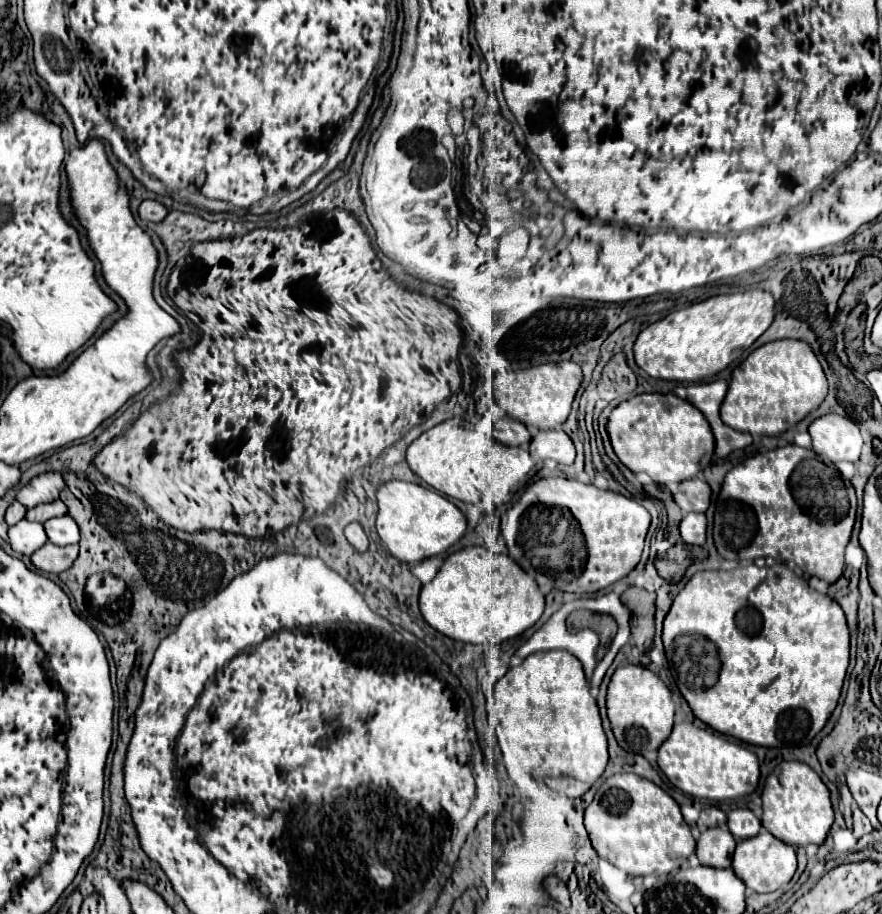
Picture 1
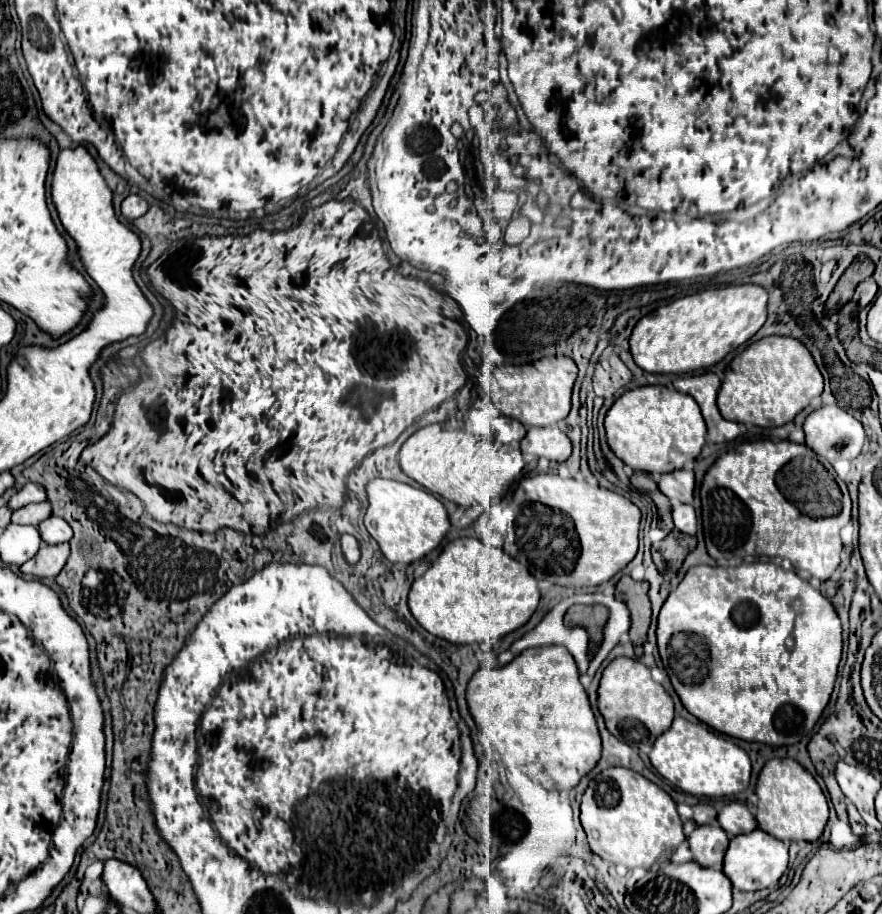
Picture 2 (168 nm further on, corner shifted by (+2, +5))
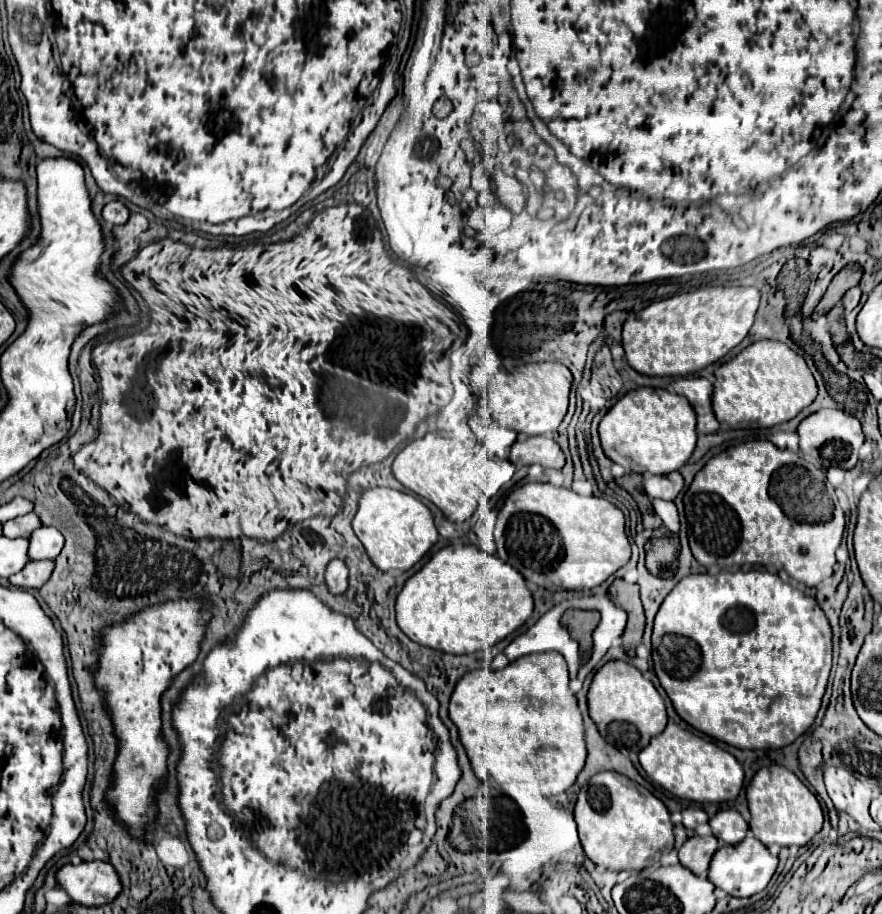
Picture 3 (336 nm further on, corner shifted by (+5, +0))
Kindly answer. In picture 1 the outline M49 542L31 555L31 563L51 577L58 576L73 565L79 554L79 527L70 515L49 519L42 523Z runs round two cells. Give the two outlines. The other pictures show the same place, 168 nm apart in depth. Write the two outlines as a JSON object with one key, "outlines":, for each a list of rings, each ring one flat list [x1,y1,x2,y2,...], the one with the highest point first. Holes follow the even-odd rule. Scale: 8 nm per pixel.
{"outlines":[[[68,514,49,519,42,525,47,533,49,542,53,543,53,545,74,545,80,541,79,527]],[[47,542,42,549,38,549,30,556,30,561,42,573,54,577,73,565,79,550,78,544,59,546]]]}

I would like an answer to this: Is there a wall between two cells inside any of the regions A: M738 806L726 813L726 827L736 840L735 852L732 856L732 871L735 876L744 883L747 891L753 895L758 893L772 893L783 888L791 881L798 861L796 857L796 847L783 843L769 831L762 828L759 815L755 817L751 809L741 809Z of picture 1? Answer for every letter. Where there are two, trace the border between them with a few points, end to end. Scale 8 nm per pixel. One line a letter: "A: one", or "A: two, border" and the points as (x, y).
A: two, border (761, 827), (753, 836), (736, 842)

